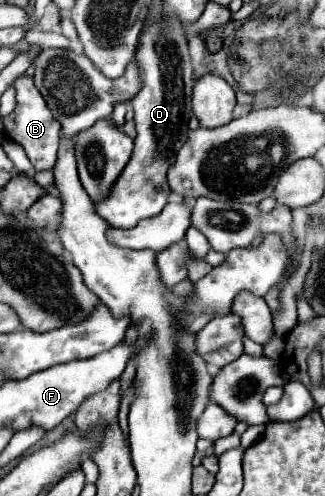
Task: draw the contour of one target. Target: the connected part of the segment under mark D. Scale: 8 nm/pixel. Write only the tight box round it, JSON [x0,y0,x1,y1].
[96,20,192,228]

